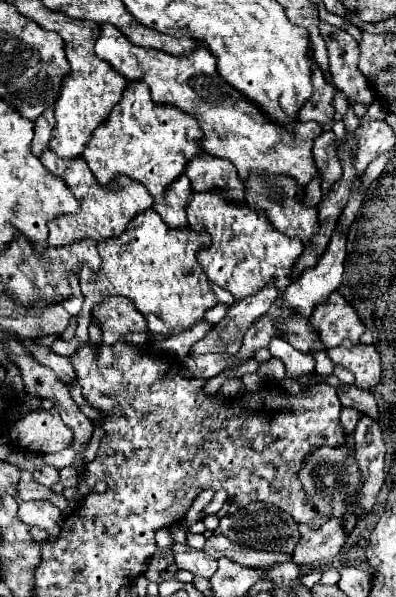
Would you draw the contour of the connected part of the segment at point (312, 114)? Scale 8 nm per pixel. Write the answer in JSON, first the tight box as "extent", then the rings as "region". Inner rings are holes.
{"extent":[298,49,336,127],"region":[[[308,49],[308,59],[312,63],[312,97],[300,107],[298,111],[298,119],[300,121],[318,121],[322,127],[328,125],[336,113],[332,101],[334,101],[334,93],[336,89],[326,81],[324,71],[316,65],[314,61],[314,51]]]}

